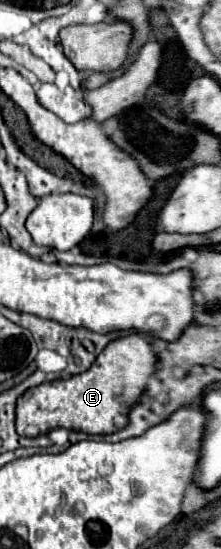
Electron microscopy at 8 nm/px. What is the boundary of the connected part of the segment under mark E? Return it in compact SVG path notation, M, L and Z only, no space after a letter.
M129 334L105 346L93 366L77 376L45 382L27 390L17 400L17 432L33 424L47 434L53 428L67 428L85 434L113 434L129 422L131 406L135 406L145 392L149 376L155 372L157 356L147 338Z

